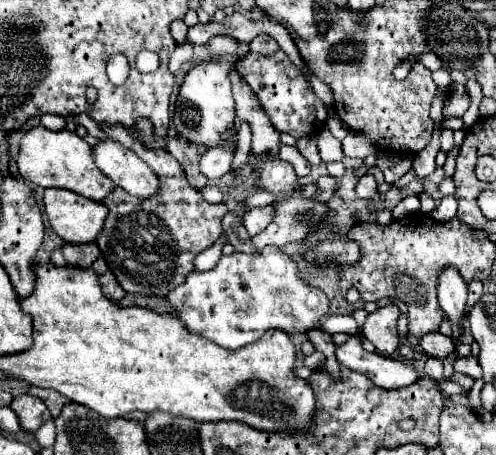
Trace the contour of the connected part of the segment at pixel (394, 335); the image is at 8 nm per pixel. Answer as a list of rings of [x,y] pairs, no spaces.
[[[394,304],[382,306],[376,312],[368,314],[366,322],[362,324],[362,336],[368,338],[378,352],[382,354],[394,354],[400,346],[400,336],[396,330],[400,310]]]

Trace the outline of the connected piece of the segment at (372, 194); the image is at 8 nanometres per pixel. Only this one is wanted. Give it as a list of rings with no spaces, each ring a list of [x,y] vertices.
[[[366,174],[358,180],[358,186],[356,186],[356,194],[358,198],[376,198],[378,196],[378,184],[374,180],[372,174]]]

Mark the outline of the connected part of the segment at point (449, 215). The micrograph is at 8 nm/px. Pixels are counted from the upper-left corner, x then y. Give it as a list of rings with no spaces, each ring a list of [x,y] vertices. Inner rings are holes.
[[[444,196],[440,206],[432,212],[432,218],[440,220],[440,222],[446,222],[446,220],[452,220],[456,216],[456,210],[458,210],[456,198],[454,196]]]

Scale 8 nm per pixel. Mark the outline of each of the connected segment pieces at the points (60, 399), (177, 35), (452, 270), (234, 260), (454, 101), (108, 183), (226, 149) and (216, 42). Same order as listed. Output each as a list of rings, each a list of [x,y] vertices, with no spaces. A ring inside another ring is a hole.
[[[30,386],[27,393],[40,398],[46,404],[53,419],[57,418],[61,413],[62,407],[70,402],[68,398],[50,388]]]
[[[182,20],[172,22],[172,26],[170,26],[170,34],[172,34],[172,38],[174,38],[176,44],[182,44],[182,40],[186,40],[186,30],[188,30],[188,26],[186,26]]]
[[[446,266],[438,278],[438,302],[440,308],[446,312],[448,320],[454,324],[464,324],[462,312],[466,306],[466,294],[466,282],[464,278],[460,278],[456,266]]]
[[[266,246],[256,256],[240,252],[222,256],[214,268],[188,274],[184,284],[168,294],[168,300],[190,332],[202,334],[230,350],[256,342],[270,328],[304,334],[320,326],[322,316],[328,312],[326,294],[302,282],[296,262],[276,246]]]
[[[464,94],[464,96],[450,96],[444,104],[444,116],[462,116],[470,106],[470,96]]]
[[[36,126],[28,132],[22,132],[18,170],[20,176],[32,184],[42,188],[64,188],[96,202],[102,202],[116,188],[116,184],[110,178],[104,178],[104,174],[100,174],[92,162],[92,146],[68,130],[52,132],[44,126]]]
[[[232,126],[234,130],[234,136],[232,138],[226,138],[230,142],[226,144],[220,144],[220,146],[212,146],[200,160],[200,168],[202,172],[208,176],[208,178],[220,178],[224,176],[226,172],[230,172],[230,164],[232,164],[232,158],[234,158],[234,152],[236,152],[236,132],[238,128]]]
[[[216,36],[208,42],[208,50],[212,56],[218,56],[218,54],[236,54],[236,46],[238,42],[230,36]]]

